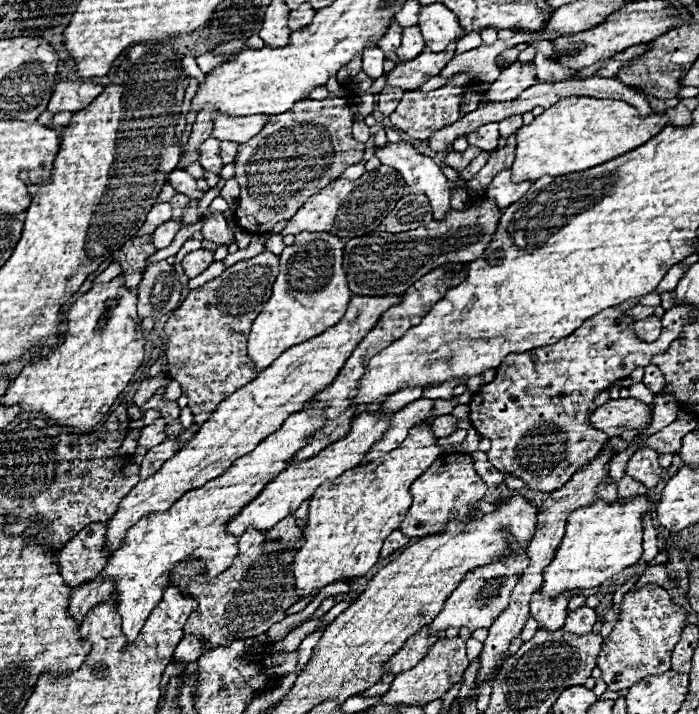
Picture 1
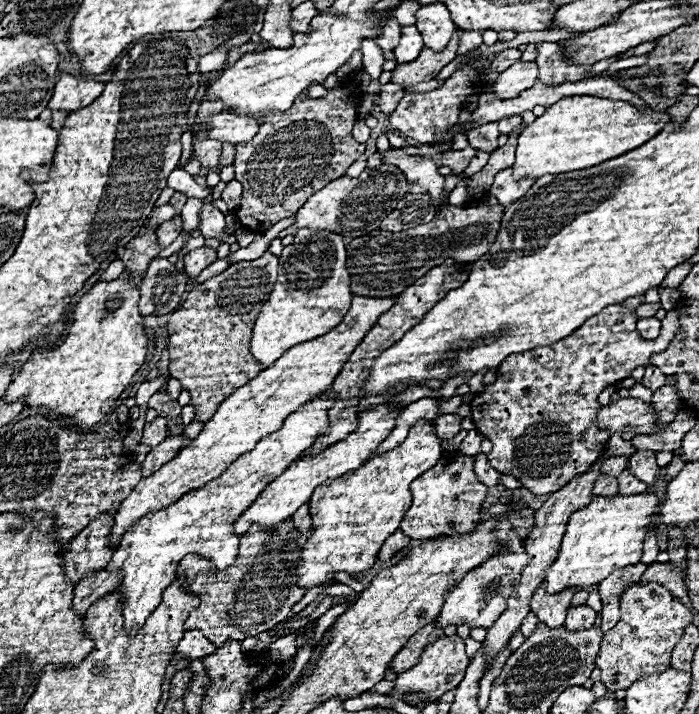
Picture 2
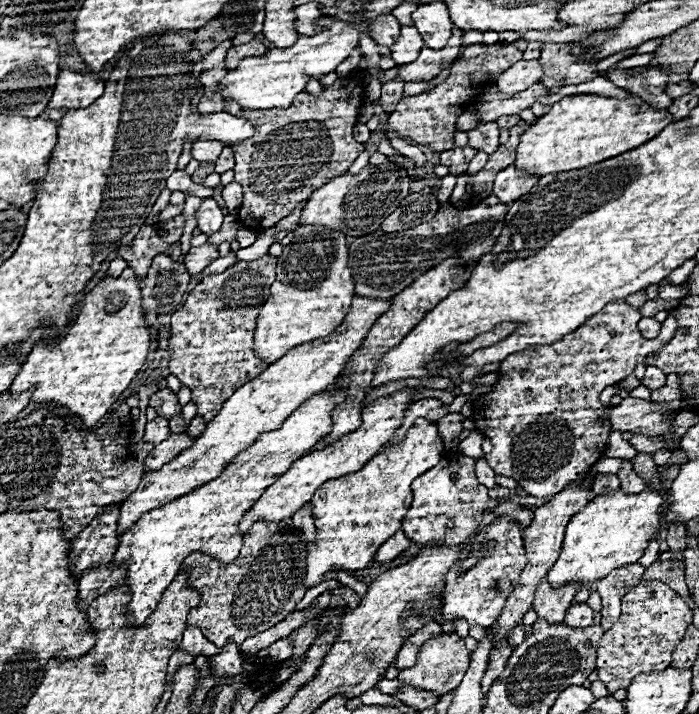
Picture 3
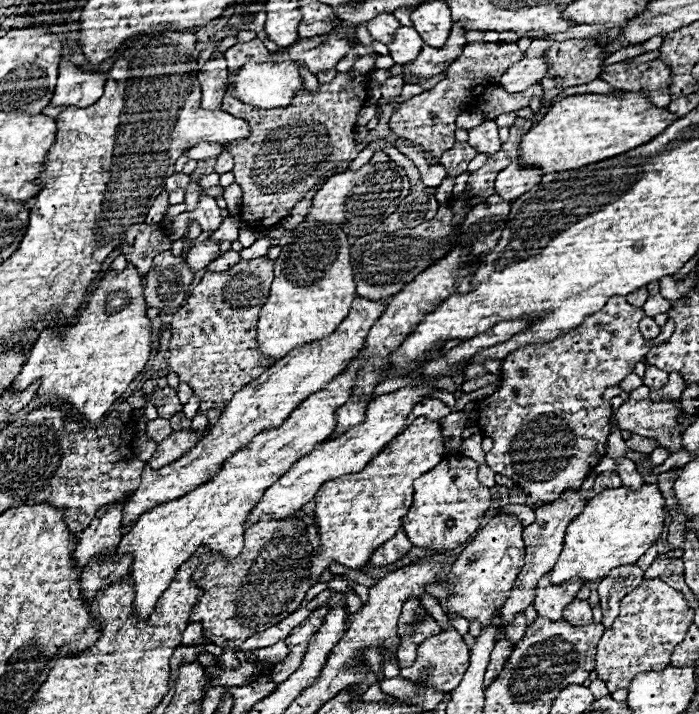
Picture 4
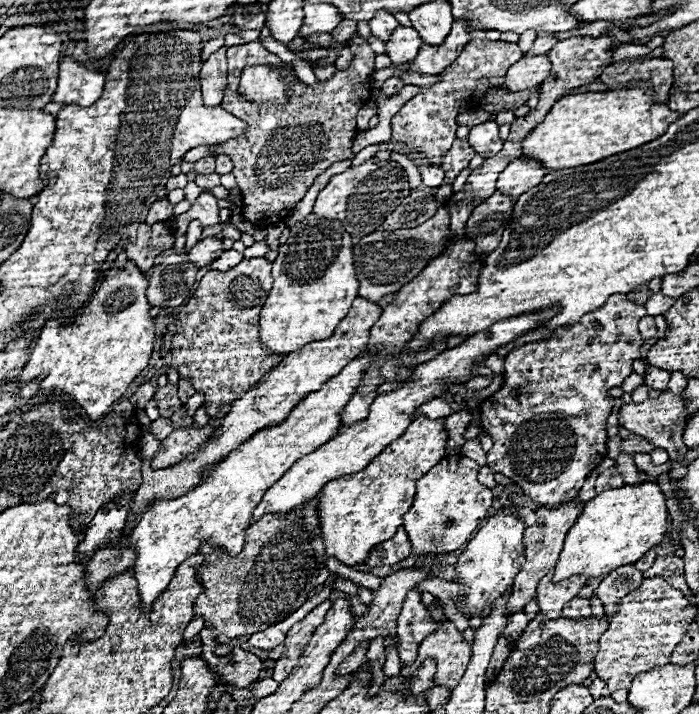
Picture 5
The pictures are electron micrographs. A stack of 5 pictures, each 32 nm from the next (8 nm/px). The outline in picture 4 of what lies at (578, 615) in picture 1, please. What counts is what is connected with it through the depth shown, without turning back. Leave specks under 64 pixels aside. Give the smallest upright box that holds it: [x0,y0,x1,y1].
[564,598,592,624]

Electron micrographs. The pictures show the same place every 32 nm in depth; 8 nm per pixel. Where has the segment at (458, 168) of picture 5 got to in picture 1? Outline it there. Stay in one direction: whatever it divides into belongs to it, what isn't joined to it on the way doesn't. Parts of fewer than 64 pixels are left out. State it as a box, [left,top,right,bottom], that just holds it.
[444,146,482,172]

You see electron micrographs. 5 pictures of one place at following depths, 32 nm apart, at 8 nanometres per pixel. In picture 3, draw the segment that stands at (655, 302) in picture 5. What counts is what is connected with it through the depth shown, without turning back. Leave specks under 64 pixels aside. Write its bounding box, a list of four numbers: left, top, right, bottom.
[640,296,666,318]

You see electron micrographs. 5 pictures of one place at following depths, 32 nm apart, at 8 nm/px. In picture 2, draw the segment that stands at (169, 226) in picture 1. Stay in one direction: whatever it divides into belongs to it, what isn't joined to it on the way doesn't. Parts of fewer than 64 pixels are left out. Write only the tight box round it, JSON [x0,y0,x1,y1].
[156,216,182,246]

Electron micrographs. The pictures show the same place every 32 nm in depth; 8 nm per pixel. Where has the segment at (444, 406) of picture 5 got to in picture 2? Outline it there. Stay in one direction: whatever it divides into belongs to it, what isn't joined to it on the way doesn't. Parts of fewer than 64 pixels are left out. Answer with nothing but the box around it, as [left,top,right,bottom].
[374,398,440,456]

